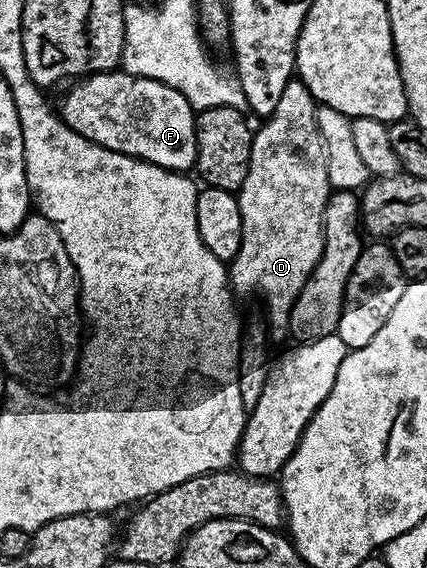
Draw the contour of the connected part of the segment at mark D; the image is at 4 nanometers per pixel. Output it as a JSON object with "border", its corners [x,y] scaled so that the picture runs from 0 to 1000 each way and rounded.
{"border":[[[686,136],[667,150],[667,164],[658,164],[658,171],[649,176],[649,192],[639,192],[639,199],[623,204],[621,213],[588,239],[588,268],[583,269],[583,298],[574,305],[574,319],[560,327],[555,349],[560,366],[564,368],[564,438],[555,445],[555,452],[541,458],[536,465],[536,496],[541,511],[553,521],[560,519],[600,519],[602,525],[616,526],[616,533],[625,539],[623,567],[637,577],[670,577],[679,565],[681,546],[696,530],[698,519],[707,512],[707,505],[724,495],[726,484],[733,481],[747,456],[754,452],[756,438],[756,382],[766,368],[766,352],[773,349],[780,331],[770,319],[770,290],[766,289],[766,257],[747,232],[742,220],[742,206],[738,197],[742,183],[735,171],[724,164],[724,157],[707,146],[698,136]]]}

